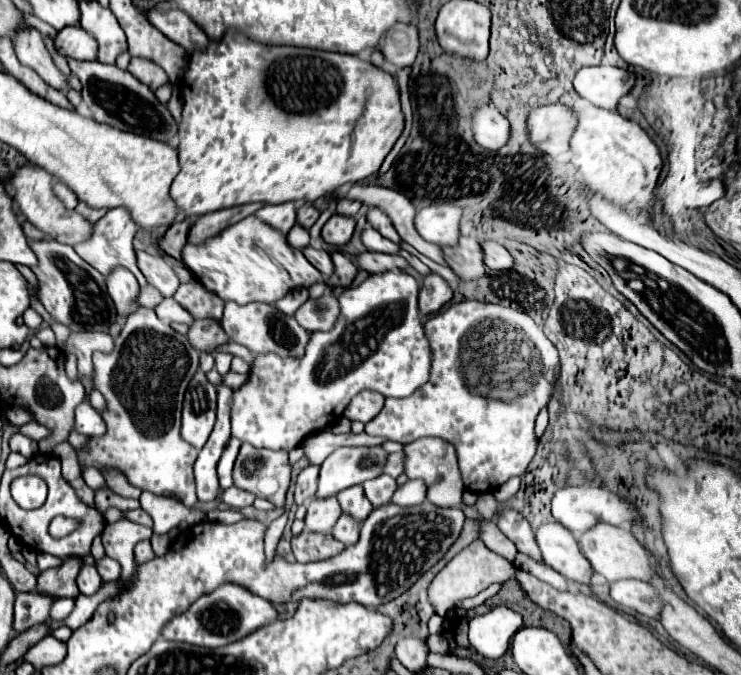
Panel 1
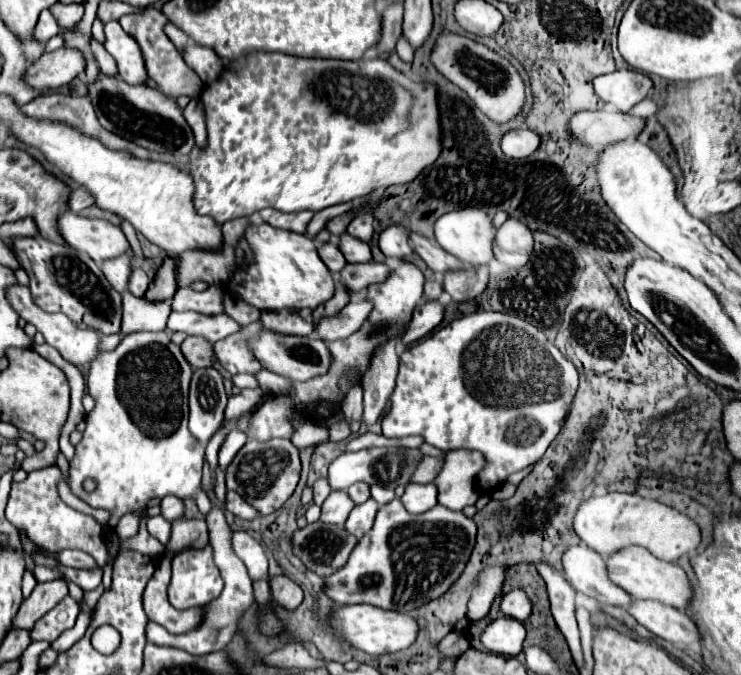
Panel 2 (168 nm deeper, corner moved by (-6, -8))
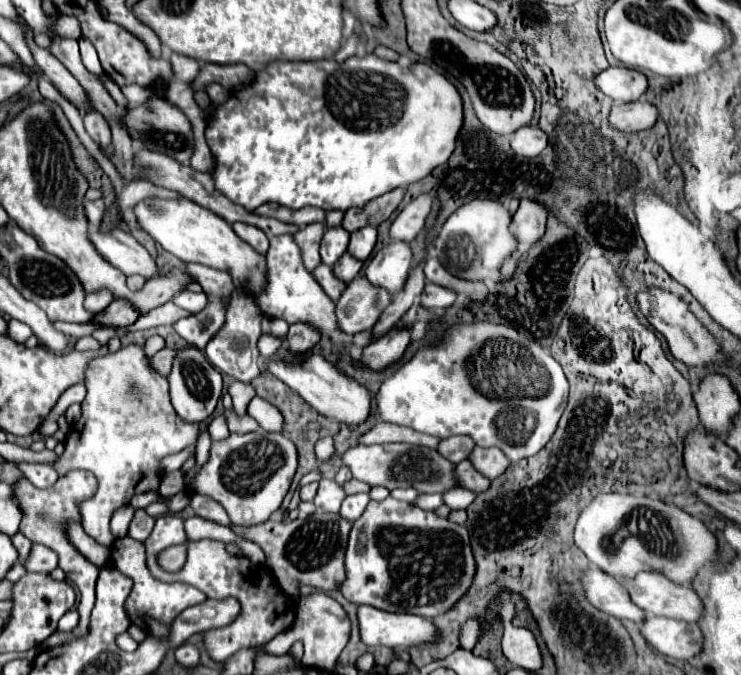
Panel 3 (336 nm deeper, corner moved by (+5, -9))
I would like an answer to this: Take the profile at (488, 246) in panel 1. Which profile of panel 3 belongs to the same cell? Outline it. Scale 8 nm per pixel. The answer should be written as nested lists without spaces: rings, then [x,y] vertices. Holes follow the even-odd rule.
[[[523,199],[517,213],[513,215],[513,233],[519,241],[521,249],[531,247],[537,243],[545,233],[549,213],[545,213],[545,205],[537,205],[537,201]]]

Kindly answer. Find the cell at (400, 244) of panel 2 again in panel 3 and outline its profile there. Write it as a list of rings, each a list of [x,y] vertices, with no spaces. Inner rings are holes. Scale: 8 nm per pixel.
[[[423,193],[417,199],[413,199],[409,205],[405,205],[391,225],[391,231],[389,231],[391,239],[401,239],[407,243],[413,241],[425,227],[425,219],[431,211],[431,203],[433,201],[429,193]]]

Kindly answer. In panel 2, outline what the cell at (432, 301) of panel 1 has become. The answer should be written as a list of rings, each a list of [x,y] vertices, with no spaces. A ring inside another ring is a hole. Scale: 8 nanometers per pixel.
[[[426,300],[426,302],[422,302],[422,304],[414,310],[412,322],[410,322],[408,330],[404,332],[402,342],[404,342],[404,344],[412,344],[412,342],[428,336],[428,334],[442,322],[444,310],[446,310],[446,306],[440,304],[438,300]]]

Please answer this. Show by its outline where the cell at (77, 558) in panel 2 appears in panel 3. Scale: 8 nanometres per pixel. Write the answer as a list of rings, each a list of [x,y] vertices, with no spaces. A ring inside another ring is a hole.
[[[31,545],[31,551],[27,559],[23,561],[23,567],[27,571],[39,571],[39,573],[51,573],[57,567],[57,555],[43,545]]]

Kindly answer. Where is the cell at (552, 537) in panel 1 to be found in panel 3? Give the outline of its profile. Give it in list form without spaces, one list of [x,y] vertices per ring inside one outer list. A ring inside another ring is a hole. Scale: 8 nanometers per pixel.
[[[591,567],[583,573],[583,585],[585,595],[591,605],[597,605],[597,609],[617,617],[617,619],[629,619],[637,625],[645,621],[645,611],[633,605],[629,591],[611,575],[603,573],[597,567]]]

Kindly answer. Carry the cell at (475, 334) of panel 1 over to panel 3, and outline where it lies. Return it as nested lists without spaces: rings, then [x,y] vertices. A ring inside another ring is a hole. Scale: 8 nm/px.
[[[487,321],[461,323],[447,331],[439,347],[427,347],[415,353],[401,369],[383,381],[377,399],[377,411],[383,421],[411,427],[419,433],[447,439],[451,435],[469,435],[475,445],[499,447],[509,461],[519,461],[539,453],[557,429],[557,421],[567,405],[569,383],[561,365],[547,349],[507,325]]]

